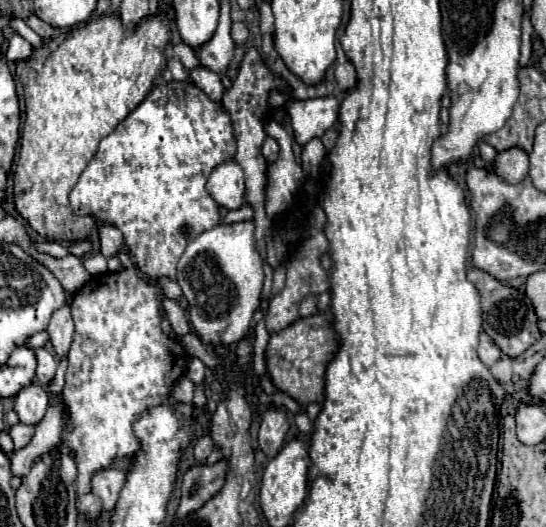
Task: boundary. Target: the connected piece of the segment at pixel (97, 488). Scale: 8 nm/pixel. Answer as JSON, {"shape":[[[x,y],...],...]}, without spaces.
{"shape":[[[102,469],[102,471],[94,473],[94,477],[90,481],[90,487],[92,487],[92,493],[102,499],[104,511],[114,509],[118,493],[124,485],[124,477],[126,477],[126,473],[118,471],[118,469]]]}

